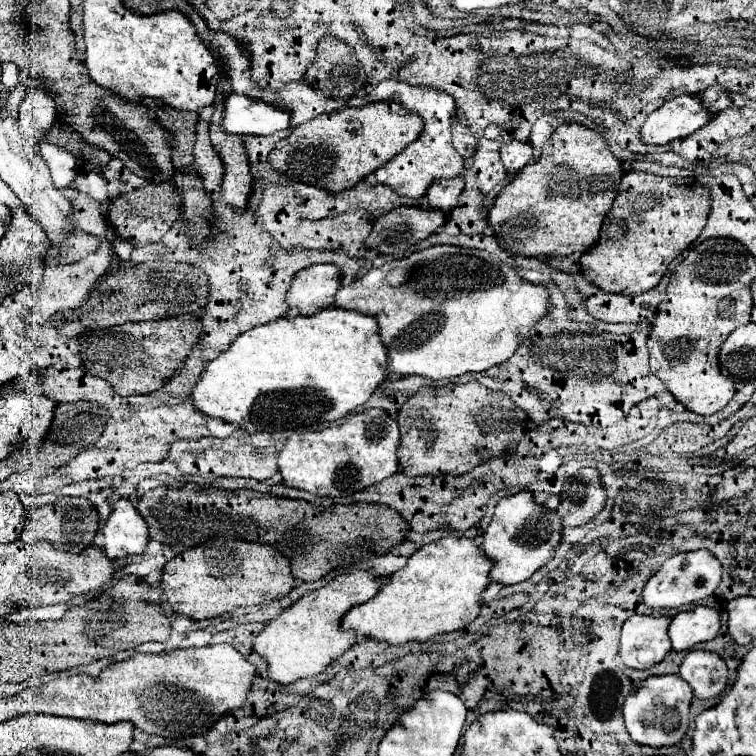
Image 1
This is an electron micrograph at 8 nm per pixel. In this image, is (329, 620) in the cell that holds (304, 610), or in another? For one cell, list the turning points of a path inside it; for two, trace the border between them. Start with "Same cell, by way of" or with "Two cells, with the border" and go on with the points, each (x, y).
Same cell, by way of (313, 629)

